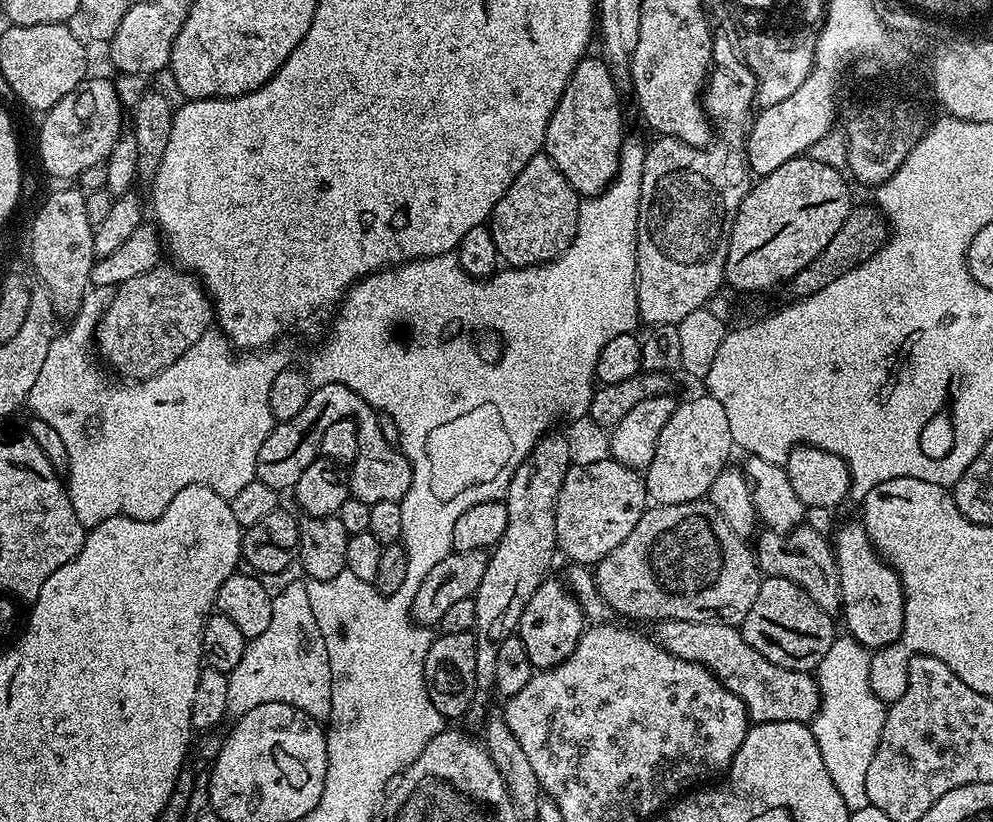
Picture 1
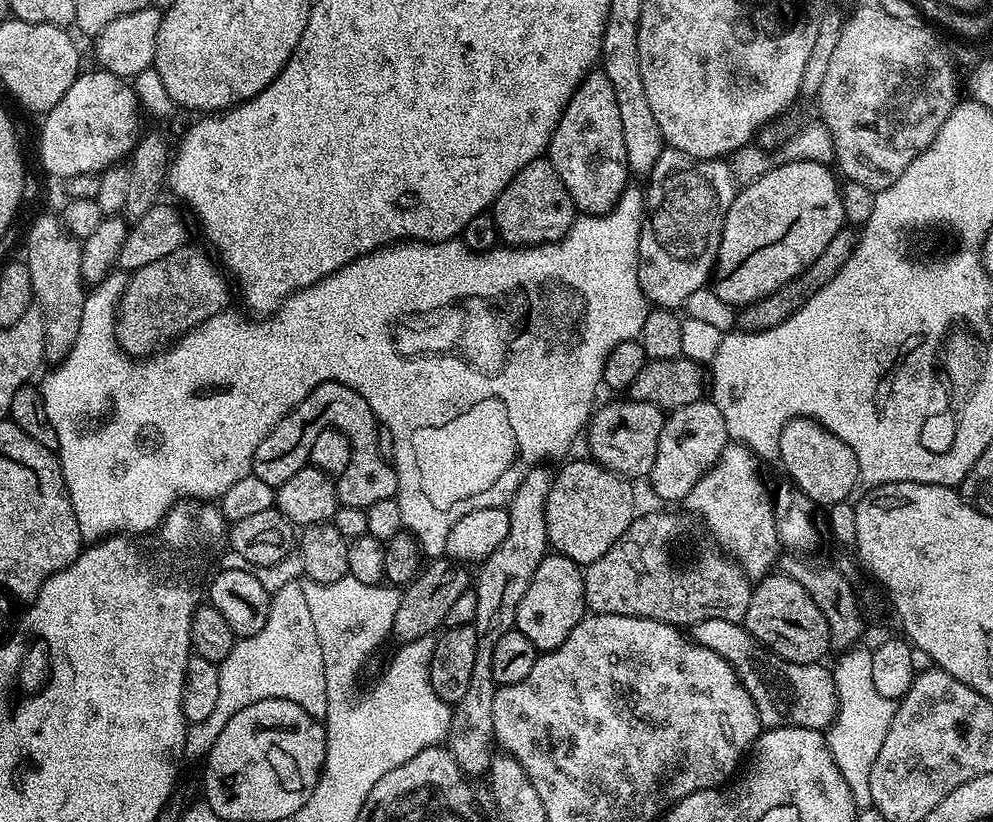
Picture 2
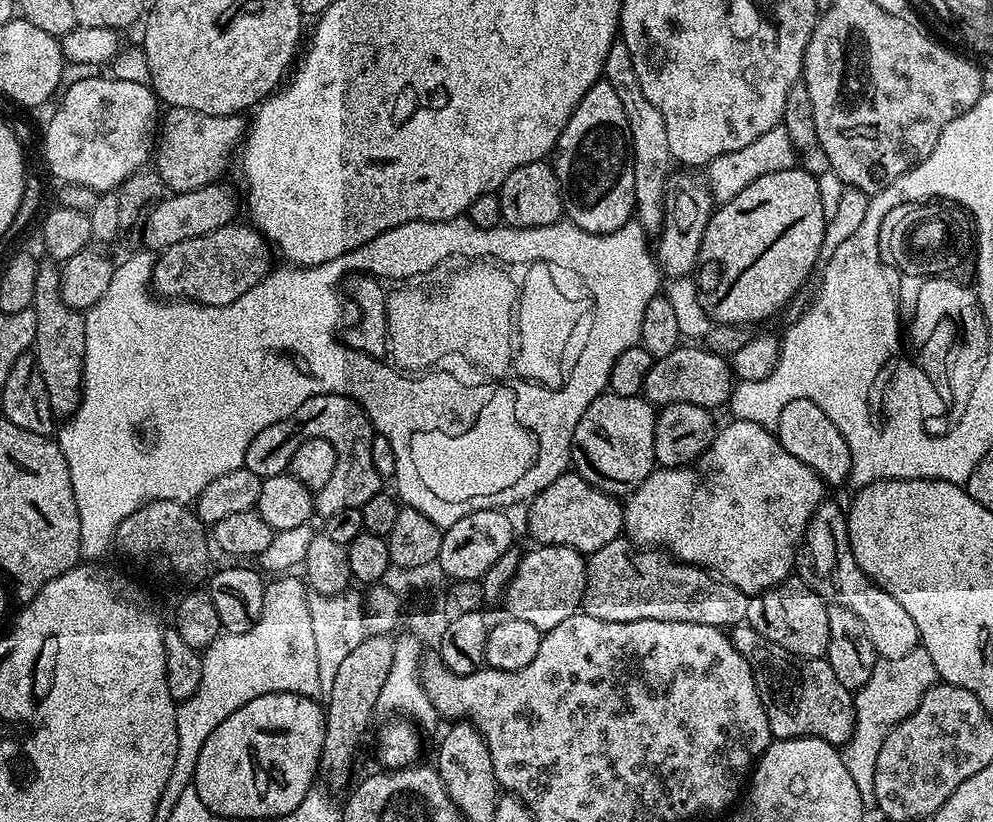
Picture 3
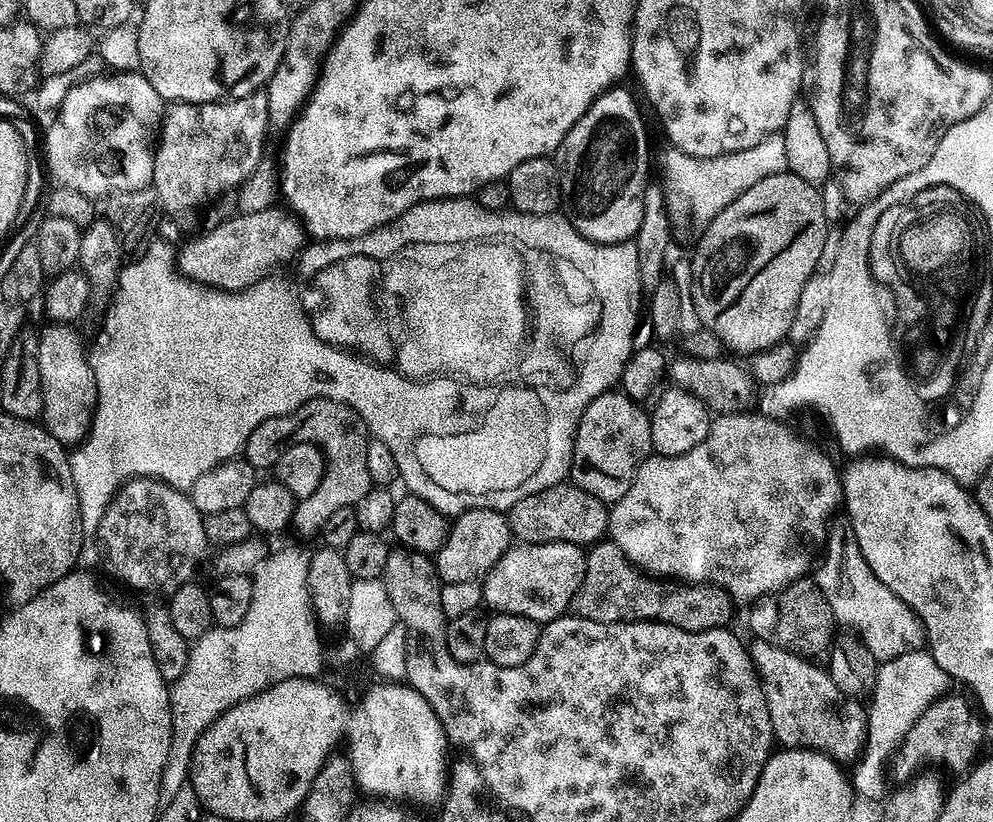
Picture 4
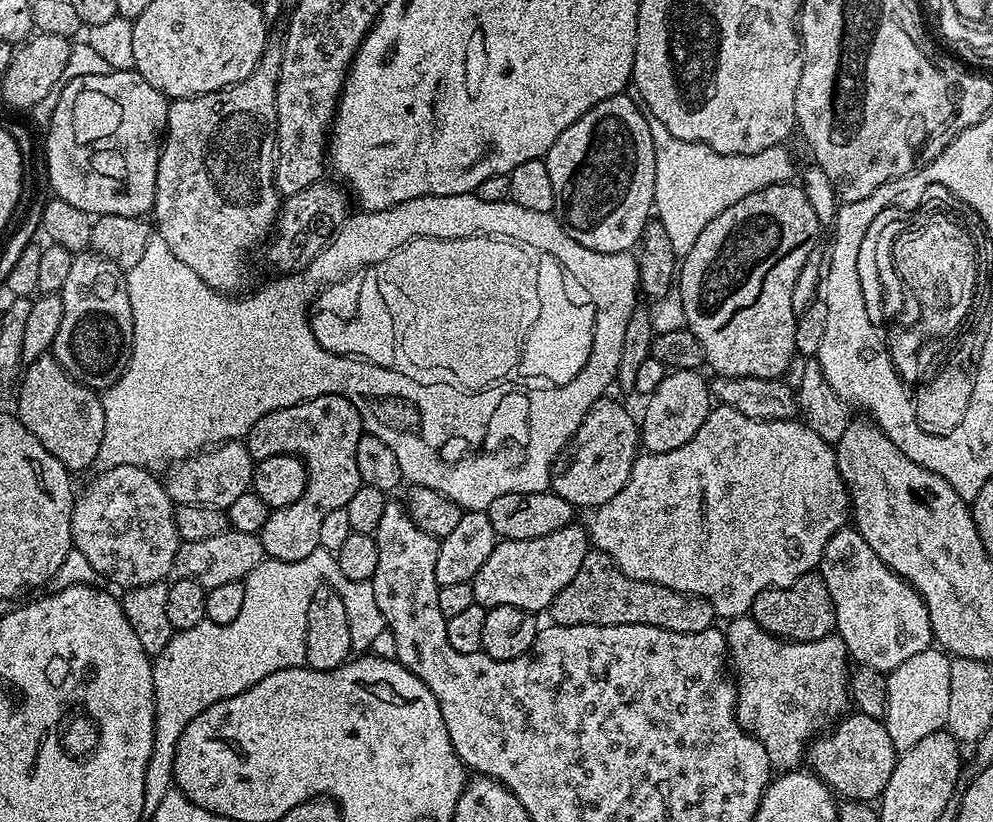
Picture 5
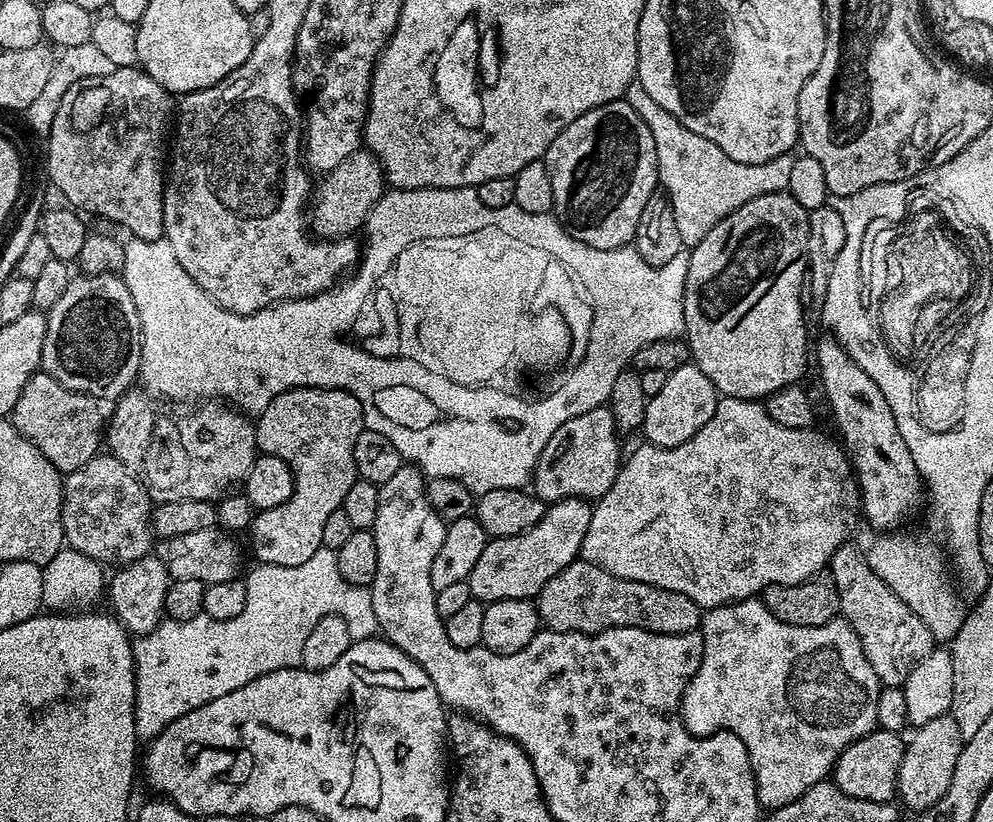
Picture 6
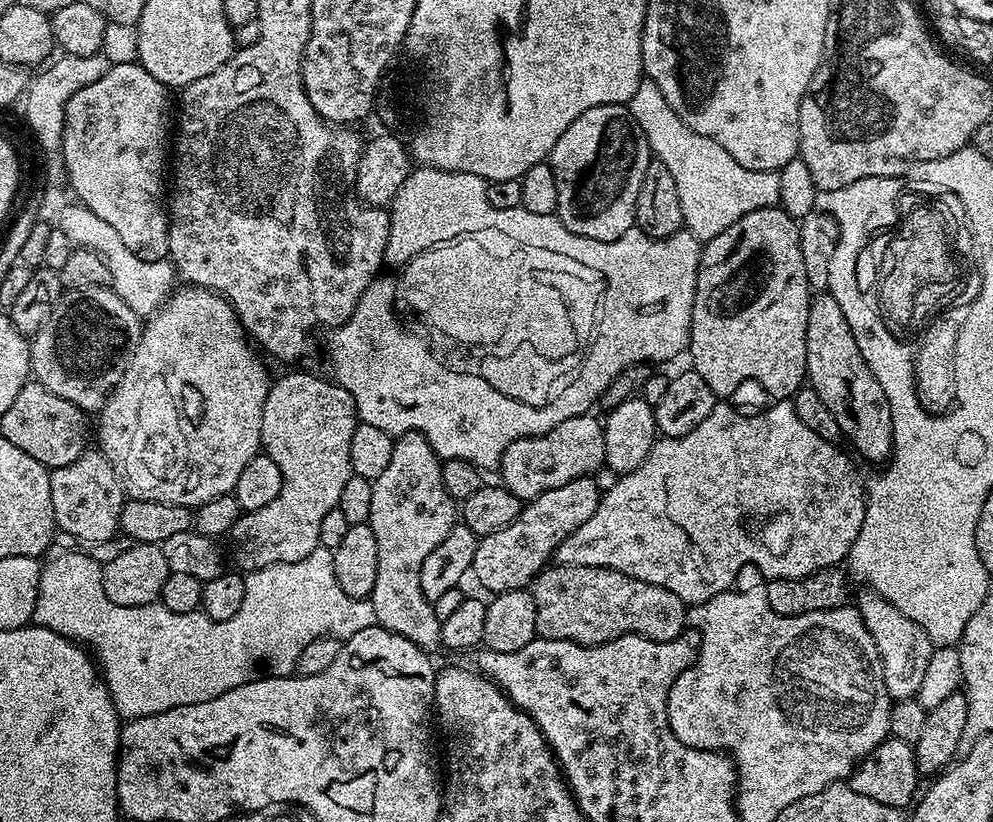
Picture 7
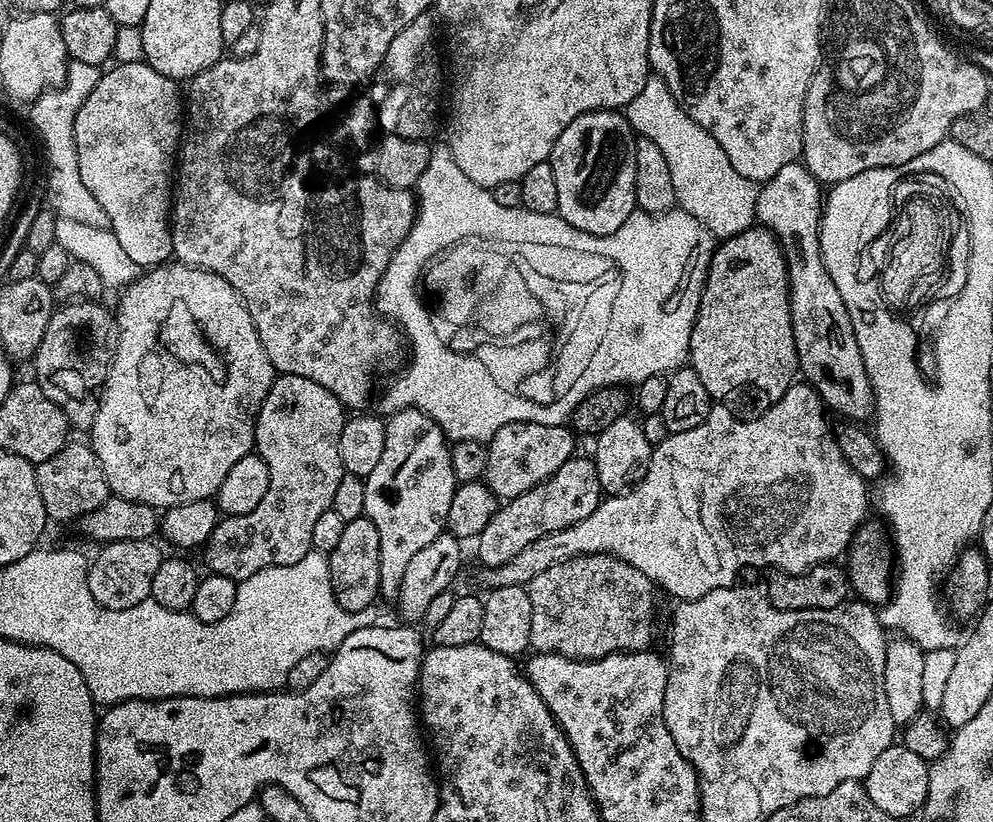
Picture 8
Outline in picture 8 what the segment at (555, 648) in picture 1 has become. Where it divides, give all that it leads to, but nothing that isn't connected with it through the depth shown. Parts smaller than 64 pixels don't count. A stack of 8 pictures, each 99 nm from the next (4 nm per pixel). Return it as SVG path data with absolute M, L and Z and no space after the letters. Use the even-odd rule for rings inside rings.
M573 454L565 464L558 466L549 480L543 480L538 486L526 490L526 494L518 494L497 507L494 518L490 518L486 530L482 530L477 543L480 545L476 548L485 569L509 564L514 554L522 554L522 550L526 550L530 542L542 538L542 534L574 526L574 522L582 522L582 518L590 518L590 514L594 514L602 499L596 461L591 455L580 455Z

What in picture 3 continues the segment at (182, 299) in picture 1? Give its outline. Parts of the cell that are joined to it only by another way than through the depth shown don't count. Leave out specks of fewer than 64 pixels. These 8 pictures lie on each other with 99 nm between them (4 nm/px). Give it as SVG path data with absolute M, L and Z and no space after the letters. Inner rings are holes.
M229 222L223 228L206 232L198 238L179 240L174 246L163 249L152 265L155 291L164 298L187 298L195 300L197 304L219 308L242 298L246 290L268 275L274 257L273 249L264 235L244 224Z

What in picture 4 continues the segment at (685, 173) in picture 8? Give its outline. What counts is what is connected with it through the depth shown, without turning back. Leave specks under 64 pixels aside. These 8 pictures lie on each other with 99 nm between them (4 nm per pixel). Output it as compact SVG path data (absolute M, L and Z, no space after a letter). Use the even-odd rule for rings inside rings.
M781 131L762 138L750 150L738 150L730 154L722 154L714 158L694 158L682 150L668 146L664 152L664 209L668 212L668 221L672 224L673 233L688 232L693 228L696 234L704 228L734 198L746 194L754 182L762 182L762 178L770 178L774 174L788 171L785 157L785 143Z

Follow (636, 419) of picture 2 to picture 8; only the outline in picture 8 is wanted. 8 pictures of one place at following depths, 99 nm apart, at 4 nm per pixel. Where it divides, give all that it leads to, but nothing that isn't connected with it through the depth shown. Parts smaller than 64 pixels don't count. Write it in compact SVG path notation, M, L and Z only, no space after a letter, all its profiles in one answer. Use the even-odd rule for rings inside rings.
M510 422L502 426L487 441L488 457L483 483L501 501L507 502L518 494L526 494L543 480L549 480L577 451L576 440L571 427L564 424L539 424L538 422Z

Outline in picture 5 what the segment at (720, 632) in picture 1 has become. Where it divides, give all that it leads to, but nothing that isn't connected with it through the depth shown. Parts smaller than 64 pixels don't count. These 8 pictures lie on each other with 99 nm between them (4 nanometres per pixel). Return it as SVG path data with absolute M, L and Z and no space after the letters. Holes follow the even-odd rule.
M857 711L837 720L827 735L817 735L806 748L807 763L812 763L809 764L811 771L845 801L879 801L886 790L886 782L890 782L890 774L894 774L897 755L883 719L875 720Z

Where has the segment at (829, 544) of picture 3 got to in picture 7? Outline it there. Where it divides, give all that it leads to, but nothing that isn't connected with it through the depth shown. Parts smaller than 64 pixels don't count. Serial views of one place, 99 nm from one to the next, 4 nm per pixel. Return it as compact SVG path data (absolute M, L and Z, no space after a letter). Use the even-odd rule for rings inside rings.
M864 590L860 601L855 601L854 607L860 611L862 622L866 622L866 630L870 630L870 638L874 638L874 646L878 646L878 654L882 658L882 670L886 690L893 701L910 700L920 695L922 677L926 675L926 665L930 662L930 654L933 644L918 626L918 622L910 622L902 610L890 606L886 598L882 598L877 592Z

